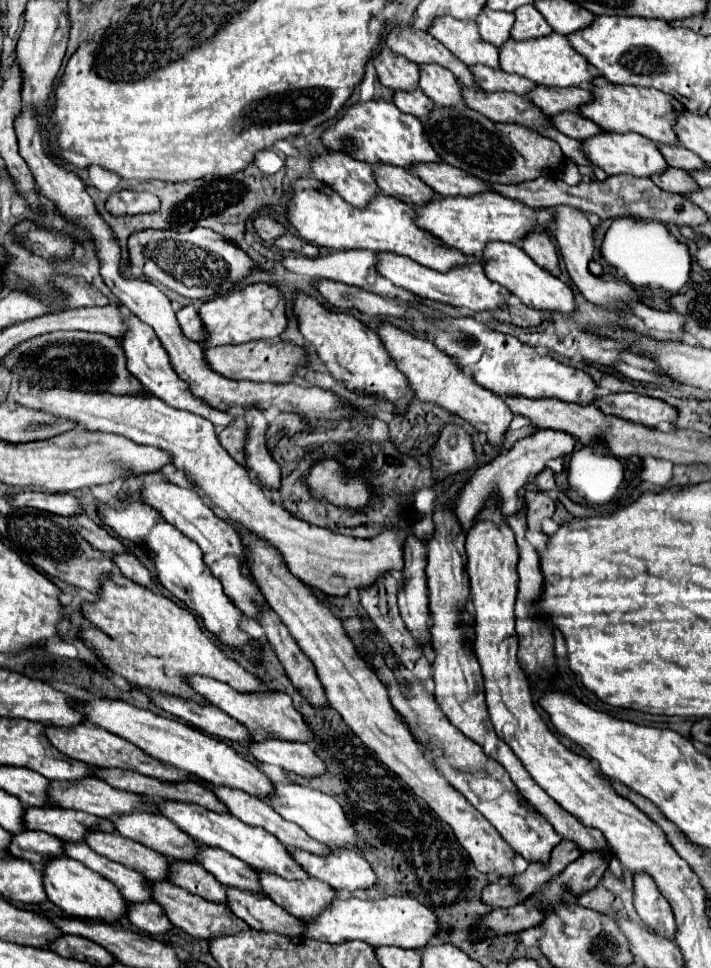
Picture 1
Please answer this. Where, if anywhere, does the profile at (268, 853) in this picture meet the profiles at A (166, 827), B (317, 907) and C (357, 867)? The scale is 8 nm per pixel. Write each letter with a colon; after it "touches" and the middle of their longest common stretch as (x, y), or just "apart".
A: touches (179, 827)
B: touches (283, 878)
C: touches (299, 863)

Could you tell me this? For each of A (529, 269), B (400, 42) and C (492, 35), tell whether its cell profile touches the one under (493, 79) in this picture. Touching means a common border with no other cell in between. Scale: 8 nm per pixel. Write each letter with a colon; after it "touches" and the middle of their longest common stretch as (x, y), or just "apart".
A: apart
B: touches (474, 77)
C: apart

